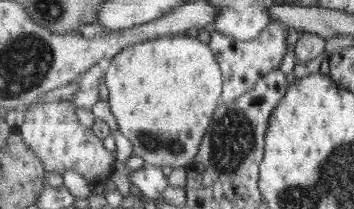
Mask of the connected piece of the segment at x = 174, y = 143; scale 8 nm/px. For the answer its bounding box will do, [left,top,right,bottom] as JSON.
[105,34,224,168]

